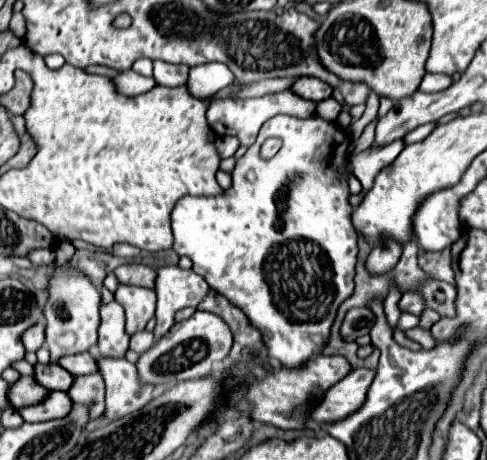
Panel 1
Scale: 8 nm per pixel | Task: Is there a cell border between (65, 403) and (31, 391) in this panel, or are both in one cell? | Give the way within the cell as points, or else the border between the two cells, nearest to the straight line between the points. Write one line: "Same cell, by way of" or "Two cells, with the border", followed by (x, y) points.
Two cells, with the border (19, 411), (21, 408), (26, 408), (27, 406), (34, 406), (35, 404), (40, 404), (50, 394), (50, 391)

